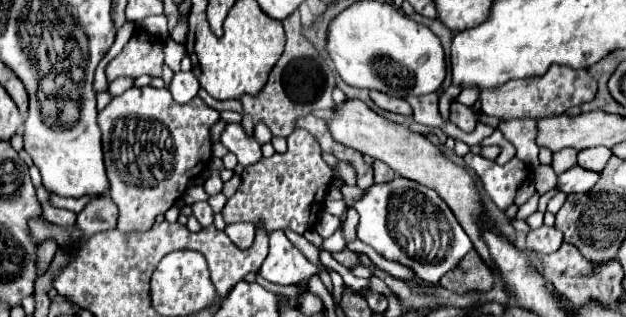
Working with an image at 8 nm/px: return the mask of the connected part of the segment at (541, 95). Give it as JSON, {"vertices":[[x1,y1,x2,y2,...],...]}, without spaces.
{"vertices":[[551,66,541,78,525,78,505,82,497,90,481,90,481,112,499,120,511,118,545,118,563,114,571,106,581,106,591,102,597,94,597,80,591,78,587,70,573,70,569,66]]}

